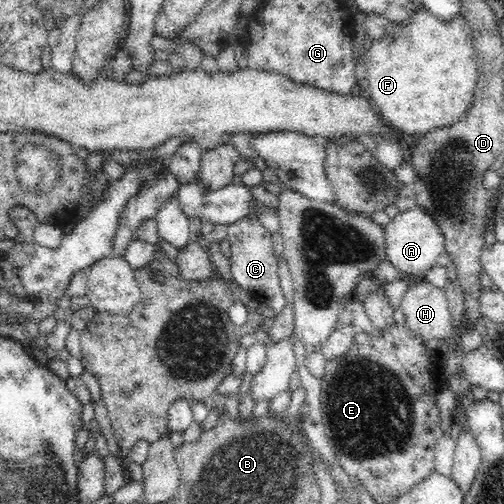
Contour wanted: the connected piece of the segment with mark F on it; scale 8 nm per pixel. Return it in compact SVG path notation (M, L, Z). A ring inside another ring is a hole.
M421 7L406 22L388 21L382 38L373 40L365 58L365 90L372 110L383 122L400 134L419 136L454 124L472 104L477 82L474 37L467 20L458 15L454 20L438 20Z

